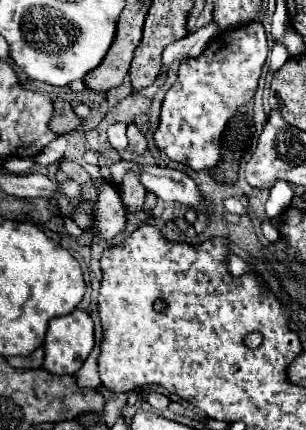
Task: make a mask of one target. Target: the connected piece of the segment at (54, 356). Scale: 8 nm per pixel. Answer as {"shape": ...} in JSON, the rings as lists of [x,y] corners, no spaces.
{"shape":[[[82,309],[54,317],[44,341],[44,369],[56,375],[76,373],[94,347],[94,321]]]}

